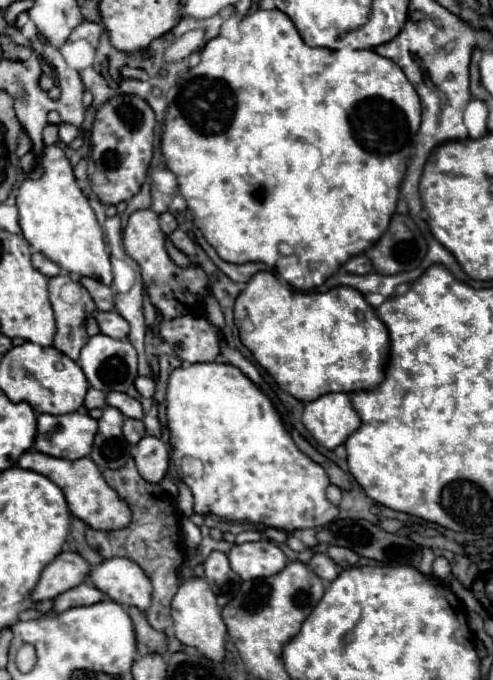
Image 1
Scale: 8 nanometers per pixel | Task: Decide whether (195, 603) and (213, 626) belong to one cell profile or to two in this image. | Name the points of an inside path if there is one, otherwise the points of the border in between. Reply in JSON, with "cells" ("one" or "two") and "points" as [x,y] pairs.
{"cells":"one","points":[[208,612]]}

